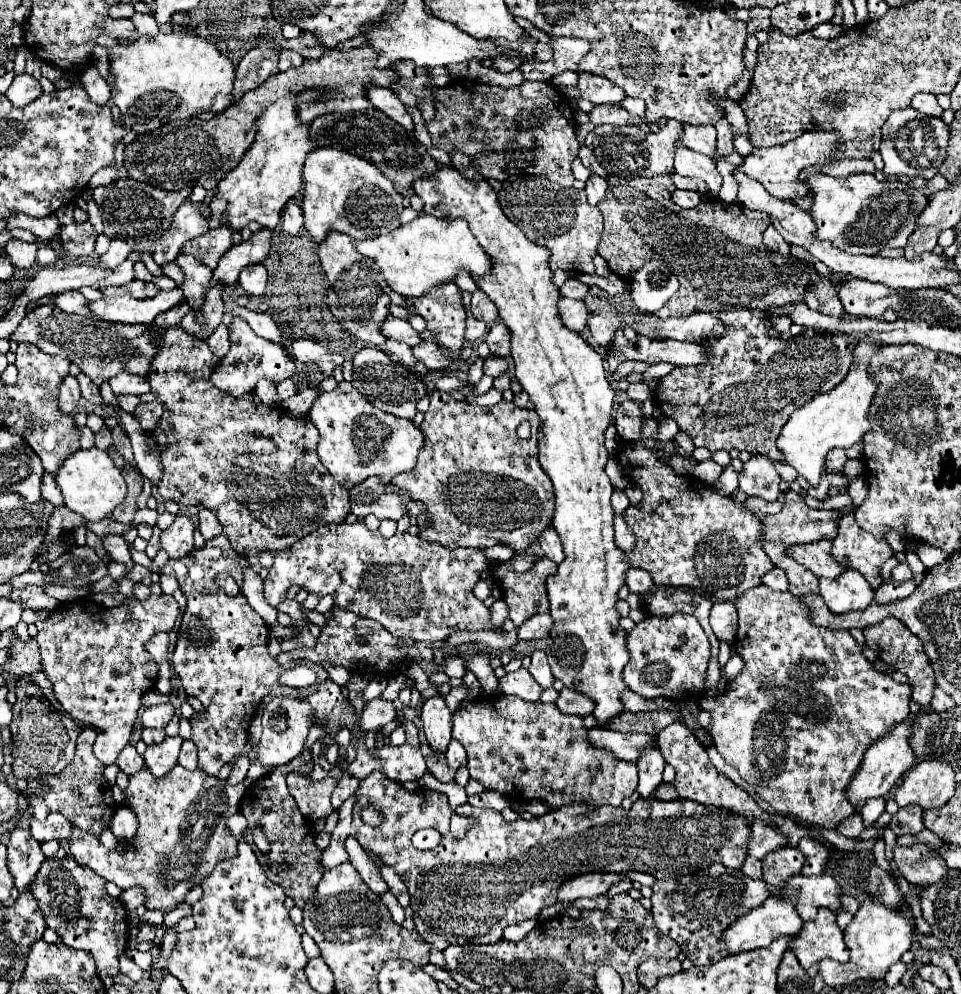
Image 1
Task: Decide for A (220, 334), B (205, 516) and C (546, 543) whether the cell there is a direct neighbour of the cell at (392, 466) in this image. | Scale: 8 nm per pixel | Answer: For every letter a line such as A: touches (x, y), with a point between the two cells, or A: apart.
A: apart
B: apart
C: apart

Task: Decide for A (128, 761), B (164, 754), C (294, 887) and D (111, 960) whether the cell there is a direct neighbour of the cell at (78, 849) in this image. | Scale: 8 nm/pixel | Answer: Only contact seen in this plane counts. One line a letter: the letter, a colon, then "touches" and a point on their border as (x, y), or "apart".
A: touches (137, 772)
B: touches (159, 776)
C: touches (242, 796)
D: touches (89, 868)

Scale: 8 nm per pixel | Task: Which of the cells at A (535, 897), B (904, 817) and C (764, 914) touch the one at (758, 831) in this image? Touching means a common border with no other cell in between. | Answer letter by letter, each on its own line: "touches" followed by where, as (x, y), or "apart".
A: touches (747, 839)
B: apart
C: apart

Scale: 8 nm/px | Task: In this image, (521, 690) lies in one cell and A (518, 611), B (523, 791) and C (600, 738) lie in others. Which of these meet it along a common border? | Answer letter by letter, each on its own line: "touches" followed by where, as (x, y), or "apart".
A: apart
B: touches (520, 697)
C: apart

